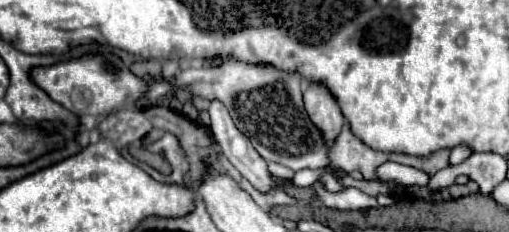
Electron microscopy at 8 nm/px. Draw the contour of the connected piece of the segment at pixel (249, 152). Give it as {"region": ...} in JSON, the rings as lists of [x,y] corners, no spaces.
{"region":[[[211,101],[209,115],[211,115],[211,131],[217,145],[221,147],[221,153],[257,189],[267,191],[269,187],[273,187],[275,183],[271,181],[271,175],[267,171],[267,161],[261,159],[261,155],[257,155],[251,141],[235,127],[225,105],[219,101]]]}

